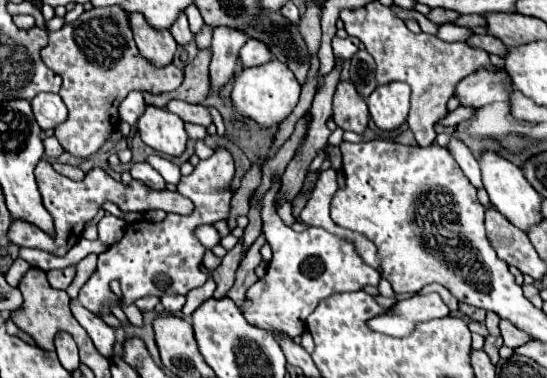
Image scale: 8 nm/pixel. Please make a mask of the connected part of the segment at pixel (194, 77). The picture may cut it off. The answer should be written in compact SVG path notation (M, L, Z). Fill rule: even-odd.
M210 50L198 52L198 56L184 68L184 82L182 86L172 94L162 96L150 96L150 100L158 100L158 106L166 106L170 98L180 98L190 104L200 104L208 94L208 64L210 64Z

